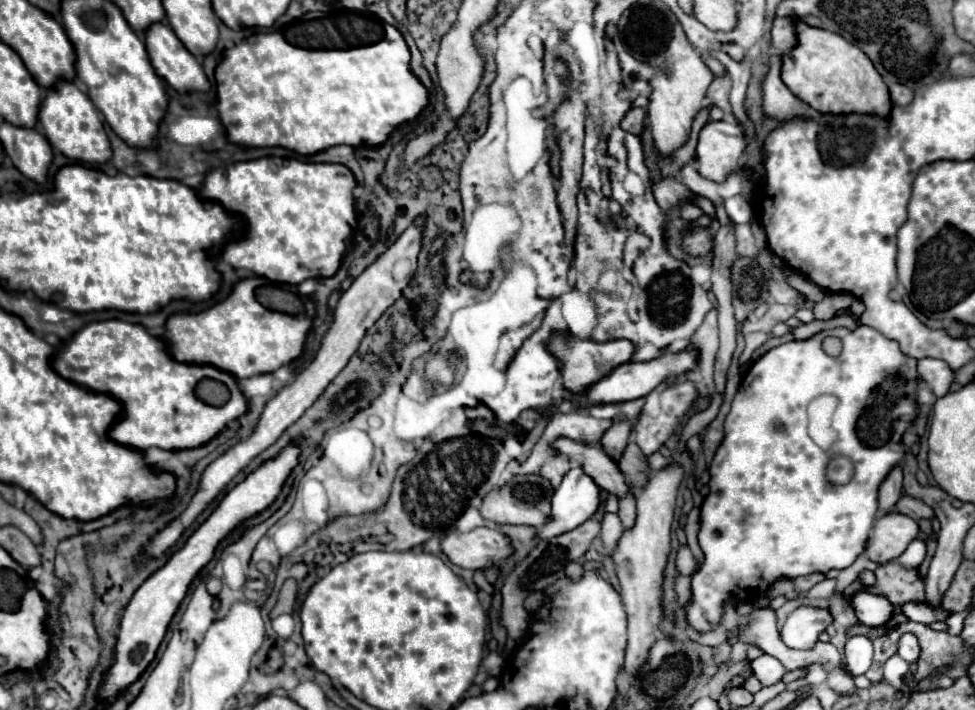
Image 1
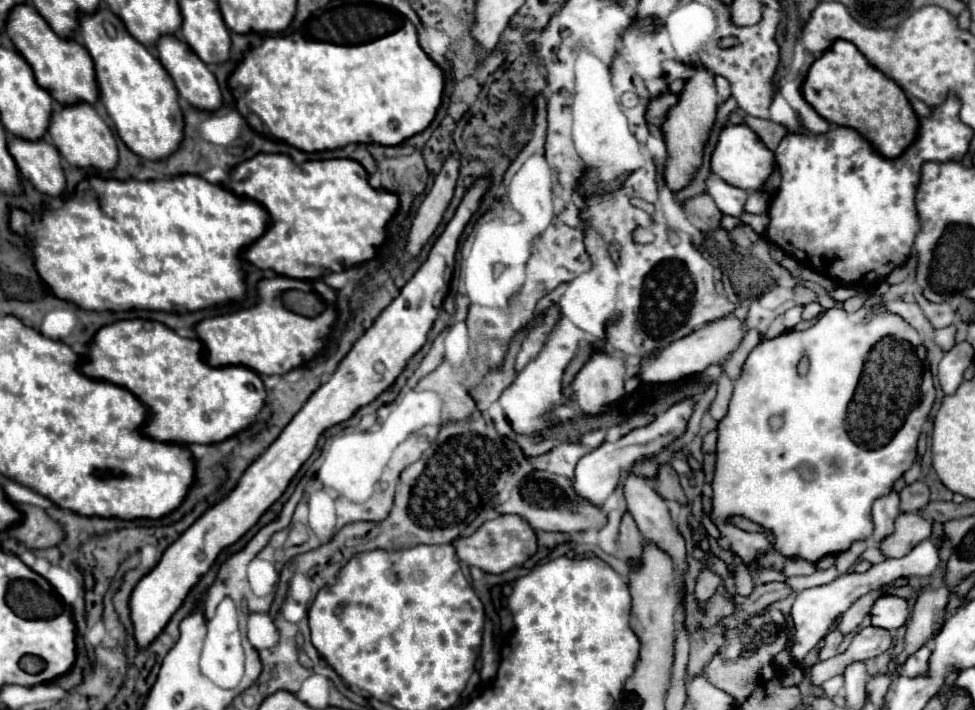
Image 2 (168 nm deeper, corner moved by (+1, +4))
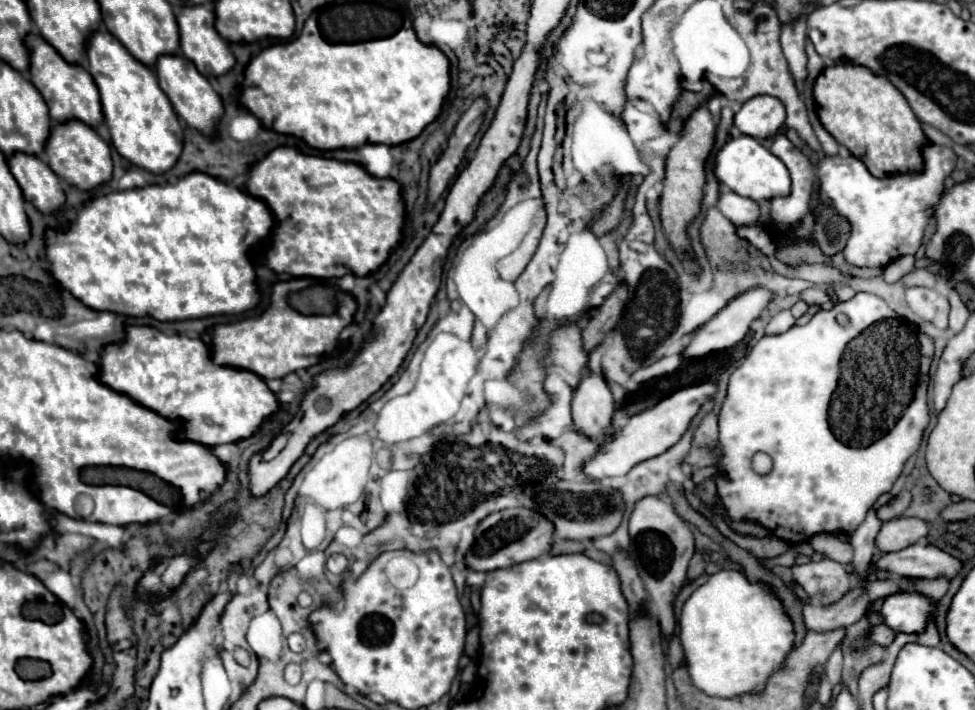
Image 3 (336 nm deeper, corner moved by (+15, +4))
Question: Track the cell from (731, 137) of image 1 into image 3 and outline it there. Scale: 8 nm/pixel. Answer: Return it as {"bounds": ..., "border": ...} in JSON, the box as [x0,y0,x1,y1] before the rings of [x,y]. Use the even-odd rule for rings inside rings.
{"bounds":[714,136,790,200],"border":[[[738,136],[732,138],[716,156],[716,168],[714,168],[718,180],[728,186],[732,192],[750,198],[750,200],[772,200],[778,196],[790,194],[790,174],[782,160],[778,160],[766,146],[762,146],[760,140],[752,136]]]}

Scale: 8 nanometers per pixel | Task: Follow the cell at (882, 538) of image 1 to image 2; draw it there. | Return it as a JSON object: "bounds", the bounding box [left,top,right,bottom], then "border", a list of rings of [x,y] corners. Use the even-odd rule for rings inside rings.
{"bounds":[880,512,932,558],"border":[[[902,512],[896,518],[894,534],[890,534],[890,538],[884,538],[880,542],[880,552],[886,558],[902,558],[916,544],[930,538],[930,532],[932,532],[932,524],[928,520],[924,520],[920,514]]]}

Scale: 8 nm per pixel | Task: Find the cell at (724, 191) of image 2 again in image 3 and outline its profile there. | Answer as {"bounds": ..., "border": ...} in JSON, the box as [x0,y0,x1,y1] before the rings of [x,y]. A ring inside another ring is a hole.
{"bounds":[718,190,760,226],"border":[[[724,190],[718,200],[718,210],[730,218],[736,226],[754,226],[760,218],[760,206],[744,196]]]}

